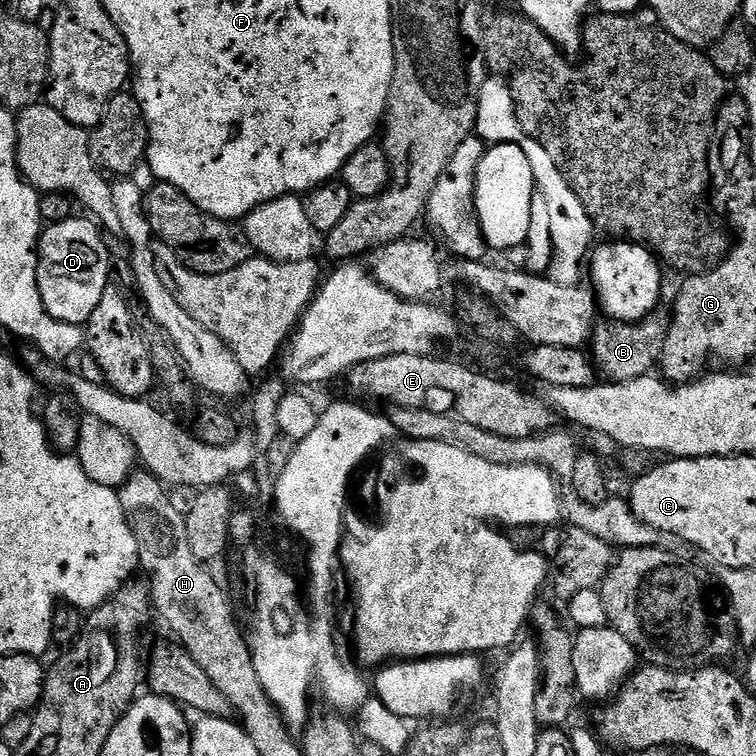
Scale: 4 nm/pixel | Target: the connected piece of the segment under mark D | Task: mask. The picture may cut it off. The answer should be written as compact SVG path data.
M76 219L49 223L41 231L36 249L36 285L49 314L67 324L84 326L109 287L108 248L100 237L101 229L91 219Z

